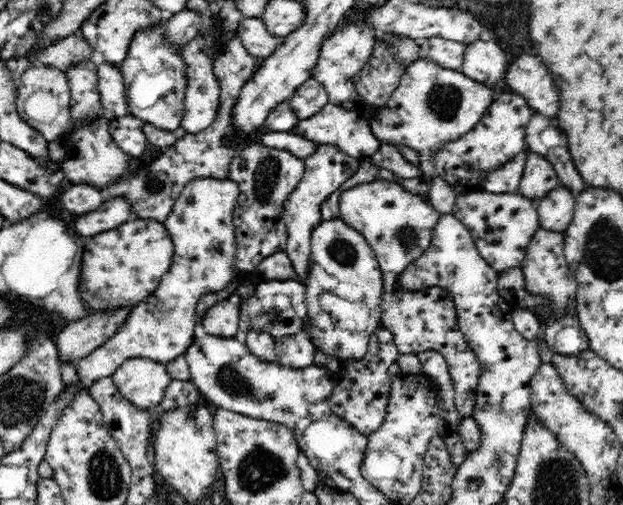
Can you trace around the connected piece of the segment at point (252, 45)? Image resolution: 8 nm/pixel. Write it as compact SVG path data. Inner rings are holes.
M244 18L235 32L253 57L264 59L270 56L284 40L284 37L274 36L268 32L261 18Z

